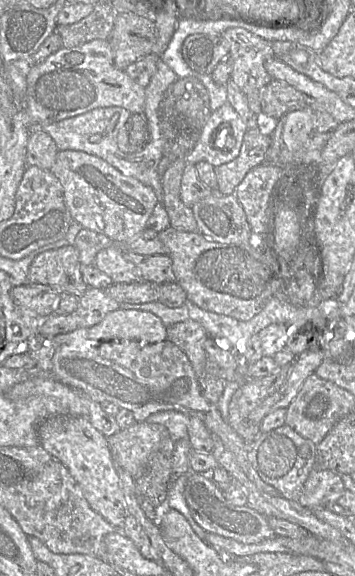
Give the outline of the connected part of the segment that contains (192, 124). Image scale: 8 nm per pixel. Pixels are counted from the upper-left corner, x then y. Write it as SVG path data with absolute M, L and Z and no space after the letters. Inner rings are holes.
M195 76L178 78L166 89L159 105L161 131L165 137L165 154L158 165L160 178L174 160L185 158L194 148L211 112L208 91Z

